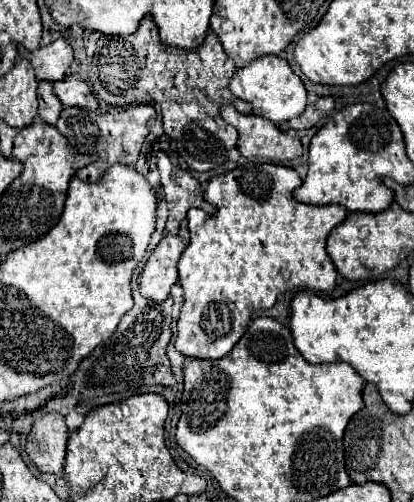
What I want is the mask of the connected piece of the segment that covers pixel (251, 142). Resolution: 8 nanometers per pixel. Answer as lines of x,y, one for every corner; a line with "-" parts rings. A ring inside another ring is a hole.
221,107
225,123
239,131
237,149
243,157
259,157
267,161
285,161
301,157
301,143
295,131
279,131
275,123
259,115
241,115
233,107

